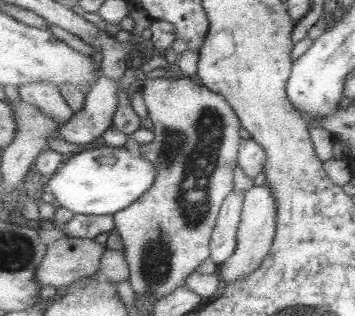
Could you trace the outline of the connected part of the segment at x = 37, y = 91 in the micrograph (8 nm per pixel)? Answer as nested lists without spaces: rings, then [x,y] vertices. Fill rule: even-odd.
[[[34,81],[19,88],[21,97],[32,106],[38,106],[42,112],[54,117],[61,126],[67,123],[77,112],[62,95],[58,83],[52,81]]]

